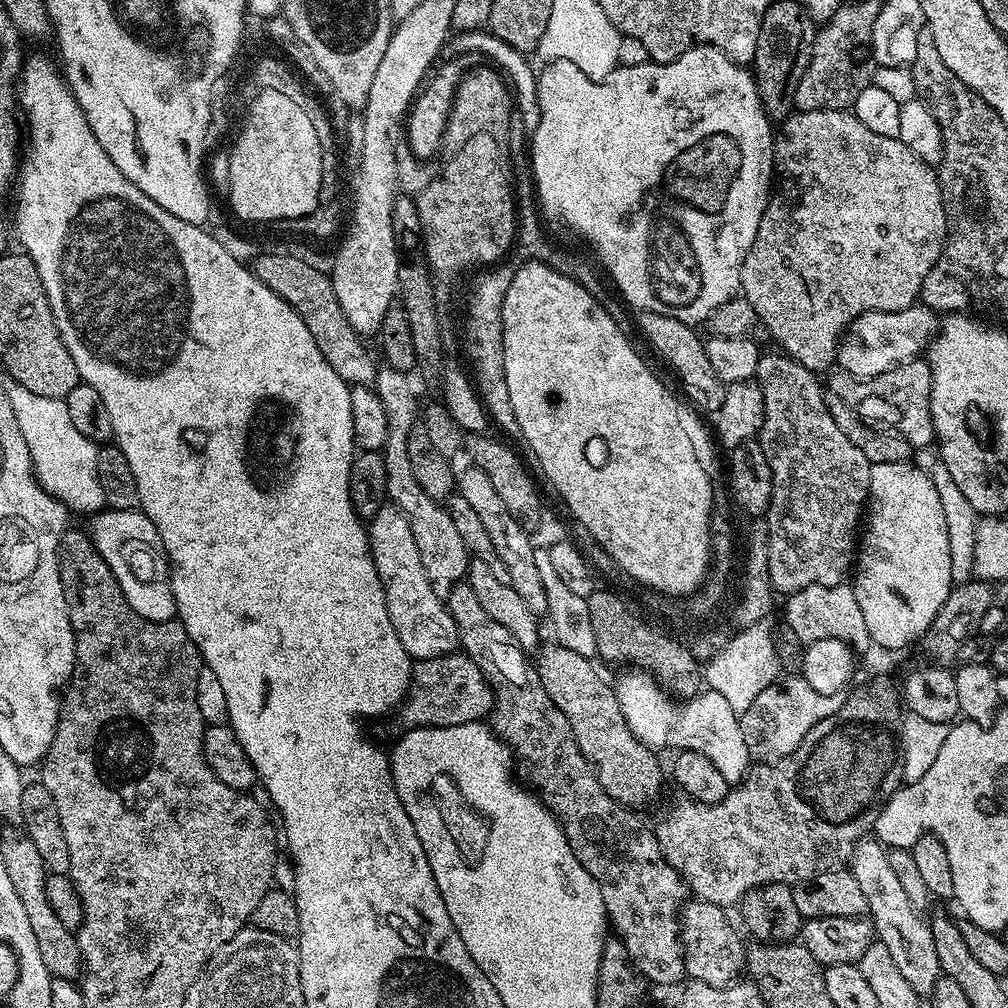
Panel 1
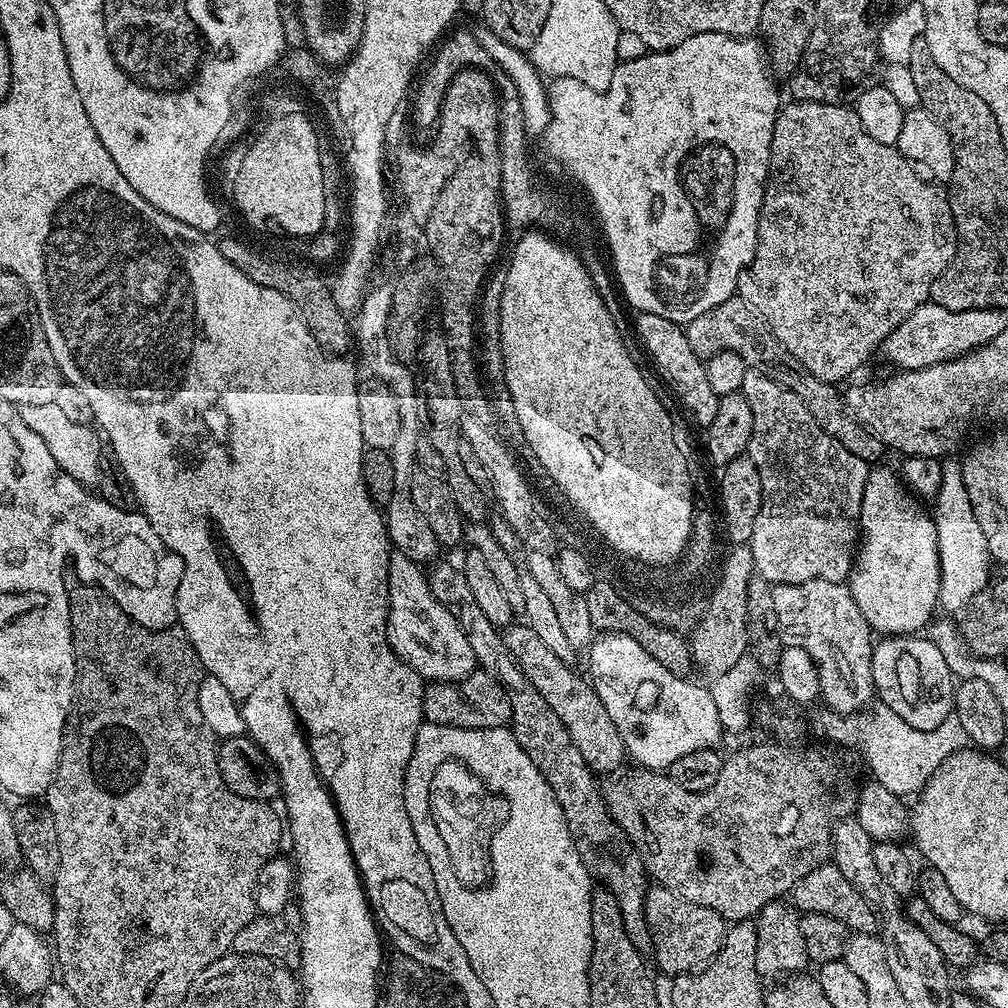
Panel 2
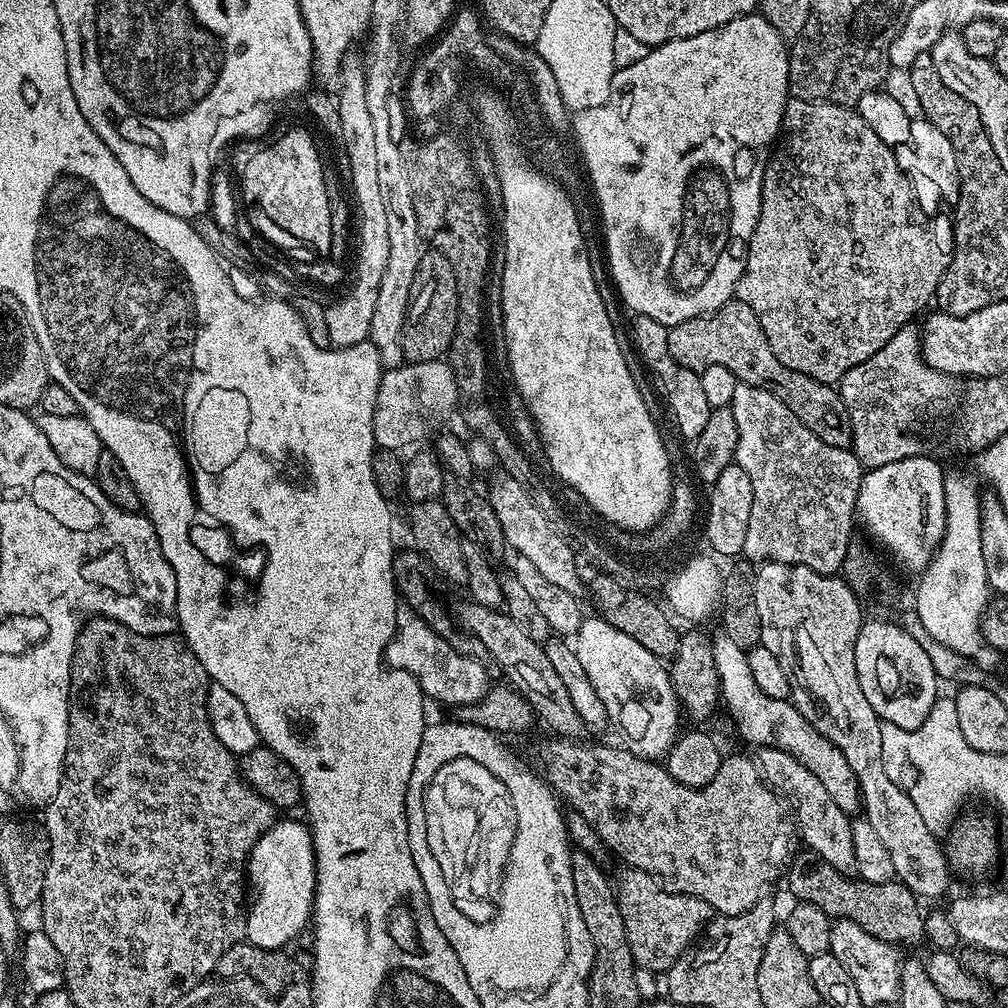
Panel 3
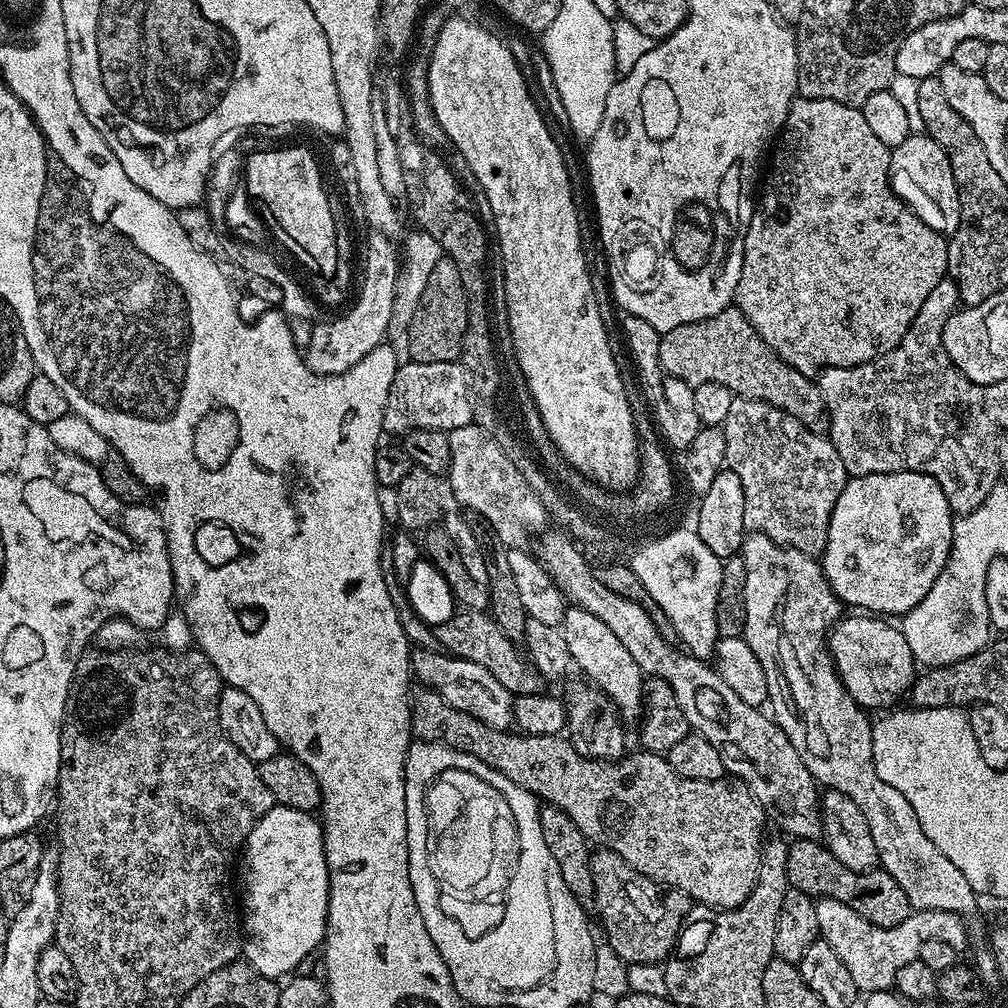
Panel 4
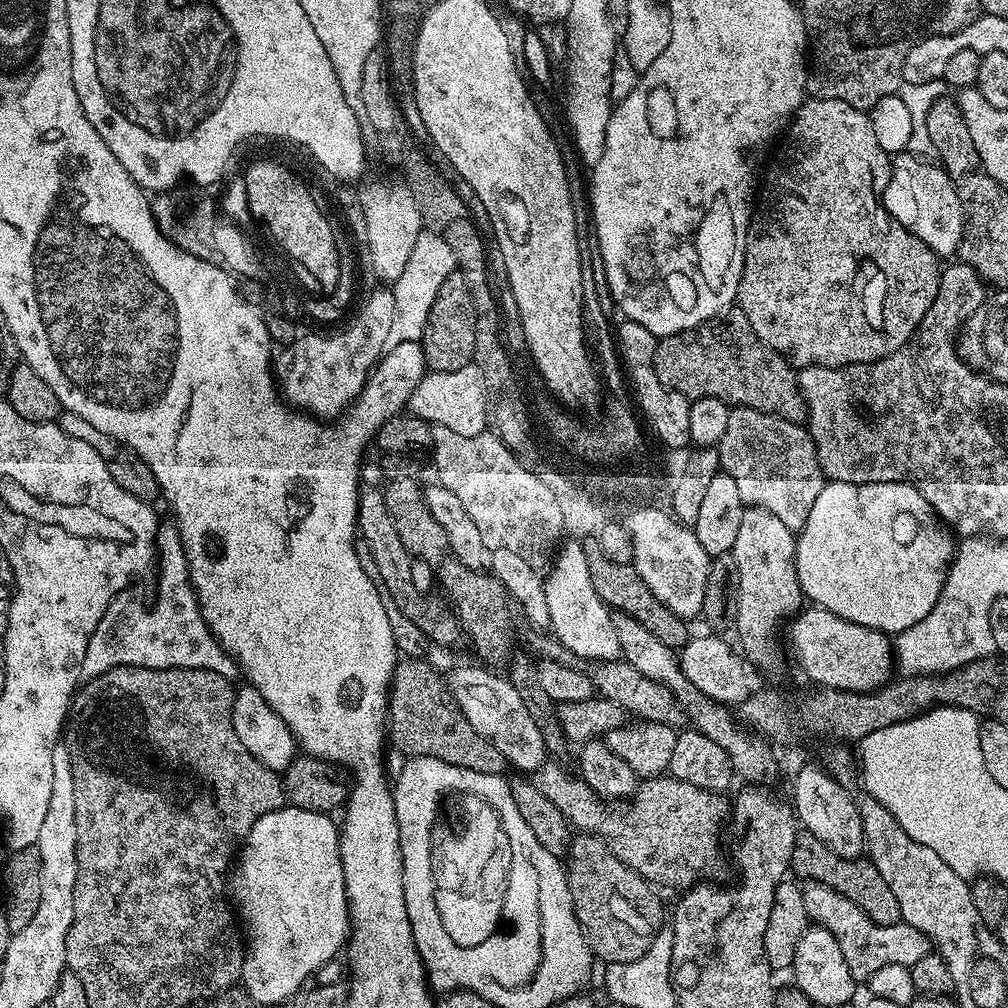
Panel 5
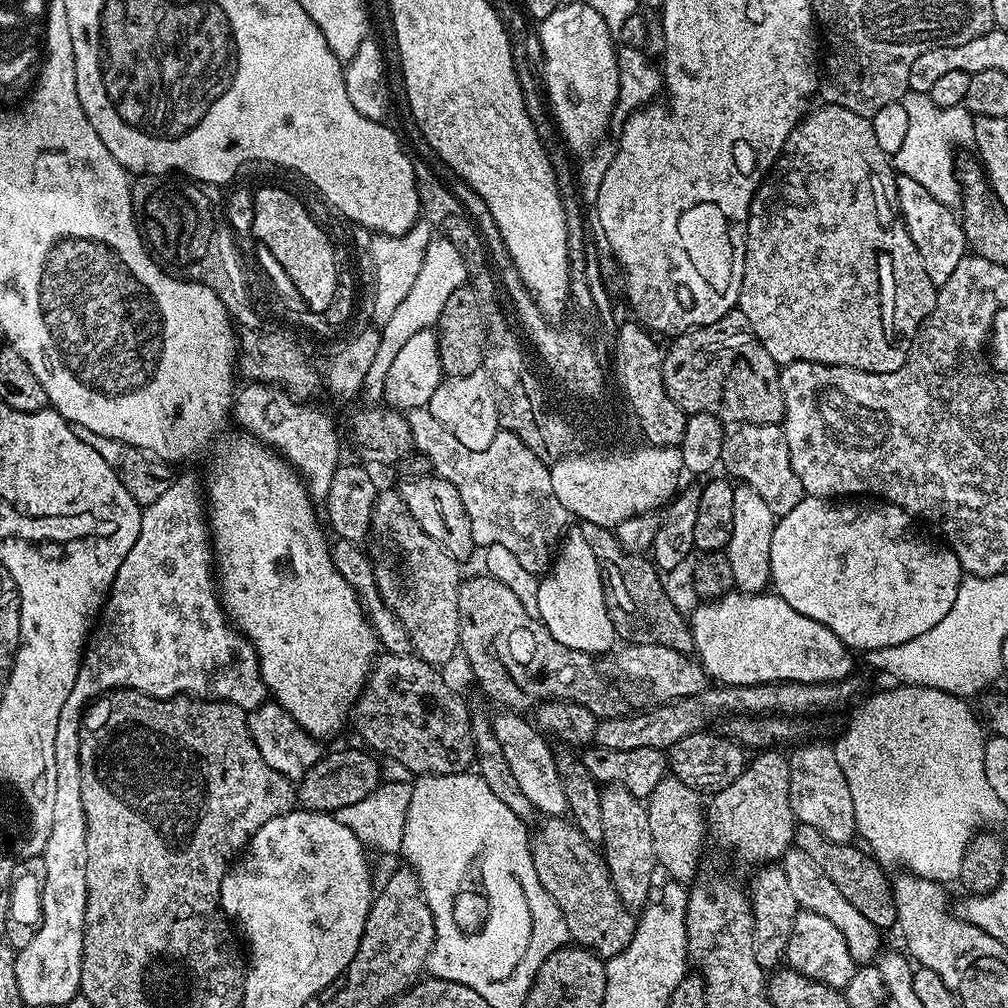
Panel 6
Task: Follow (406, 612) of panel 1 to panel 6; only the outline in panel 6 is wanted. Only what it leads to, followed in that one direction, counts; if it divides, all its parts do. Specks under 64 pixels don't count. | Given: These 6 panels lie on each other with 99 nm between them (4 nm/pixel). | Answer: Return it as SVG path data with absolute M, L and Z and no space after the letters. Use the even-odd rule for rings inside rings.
M500 710L497 716L491 717L492 729L501 744L502 750L506 750L506 762L510 762L510 770L514 778L518 781L518 786L522 786L522 794L530 798L537 813L548 818L560 818L568 812L566 794L562 794L562 782L558 778L556 763L552 757L553 745L548 745L545 733L537 727L530 719L525 718L519 711Z

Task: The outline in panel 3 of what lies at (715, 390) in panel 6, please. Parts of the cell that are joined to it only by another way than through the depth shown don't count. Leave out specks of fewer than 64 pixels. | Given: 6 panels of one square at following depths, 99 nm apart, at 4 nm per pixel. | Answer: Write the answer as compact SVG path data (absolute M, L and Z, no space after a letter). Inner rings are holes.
M730 299L718 310L671 325L668 329L668 345L674 362L699 373L705 372L710 366L726 366L726 370L730 370L730 374L734 374L739 383L764 388L770 394L774 394L774 398L781 400L811 432L818 434L818 438L822 438L822 442L832 444L835 448L848 448L851 445L852 429L846 423L844 403L839 391L833 385L818 382L806 374L798 374L798 370L790 370L790 366L782 366L782 362L774 358L774 350L770 350L766 342L766 334L754 310L750 310L750 306L746 306L740 300Z

